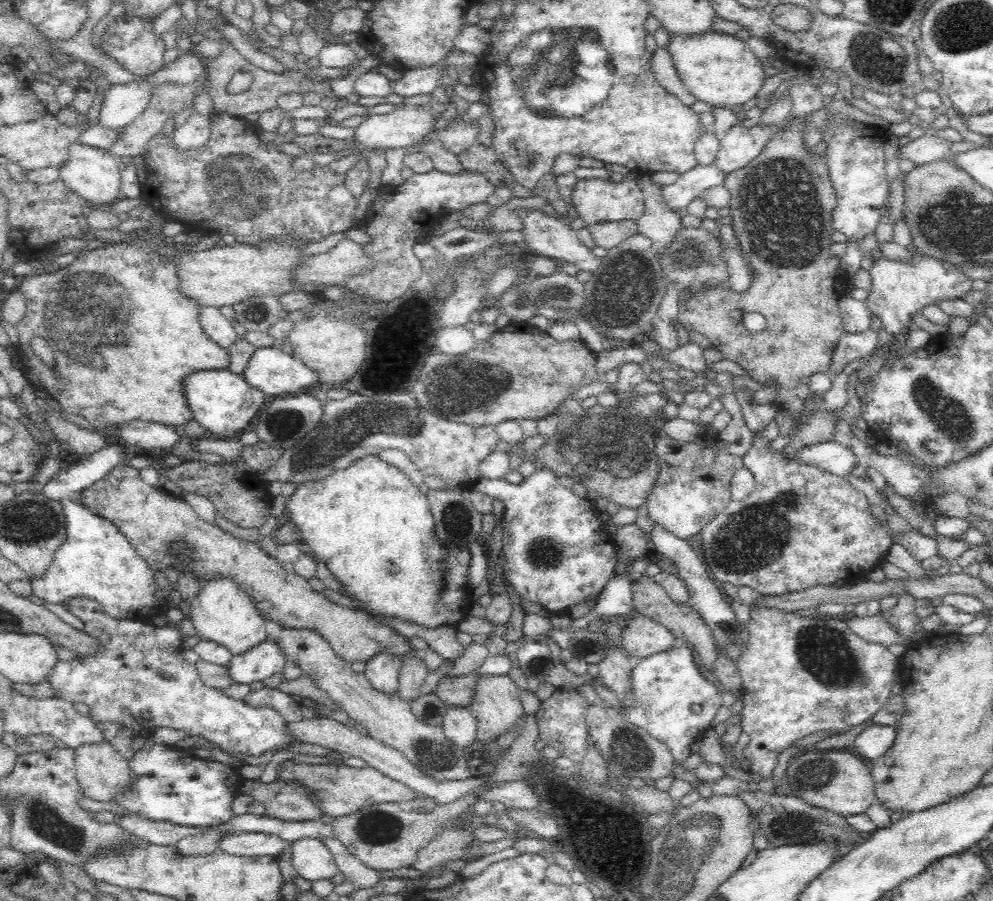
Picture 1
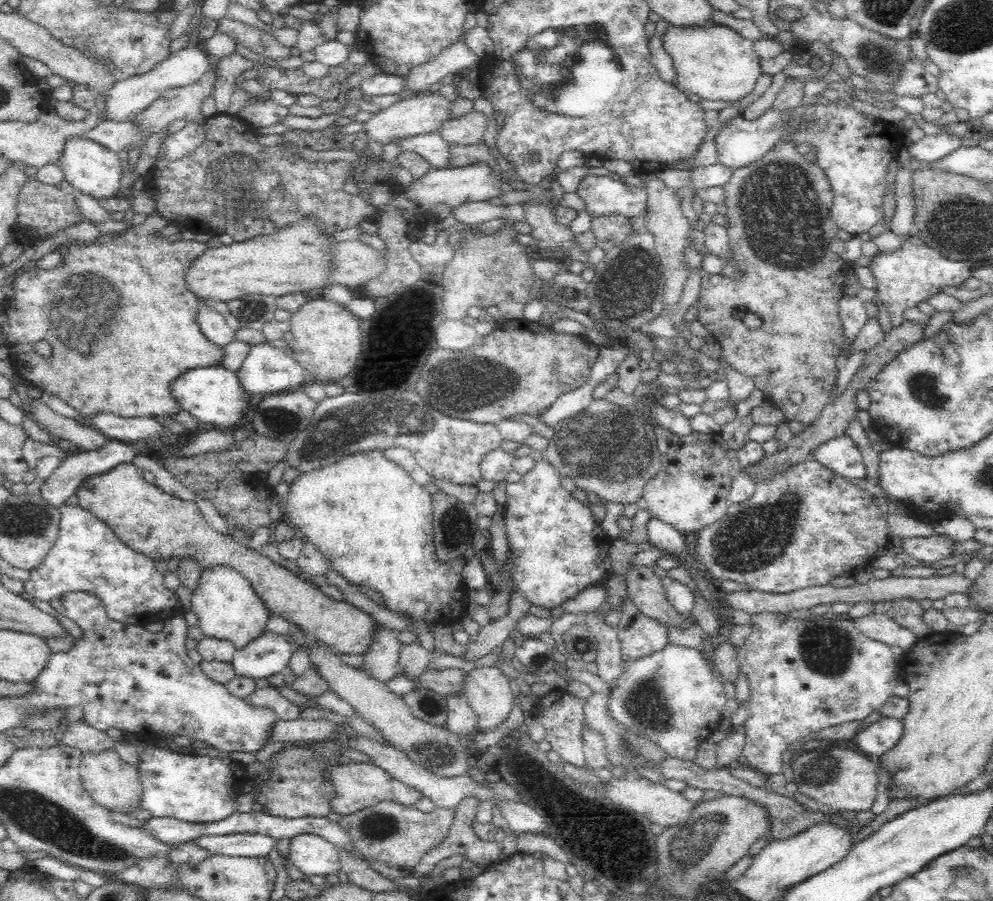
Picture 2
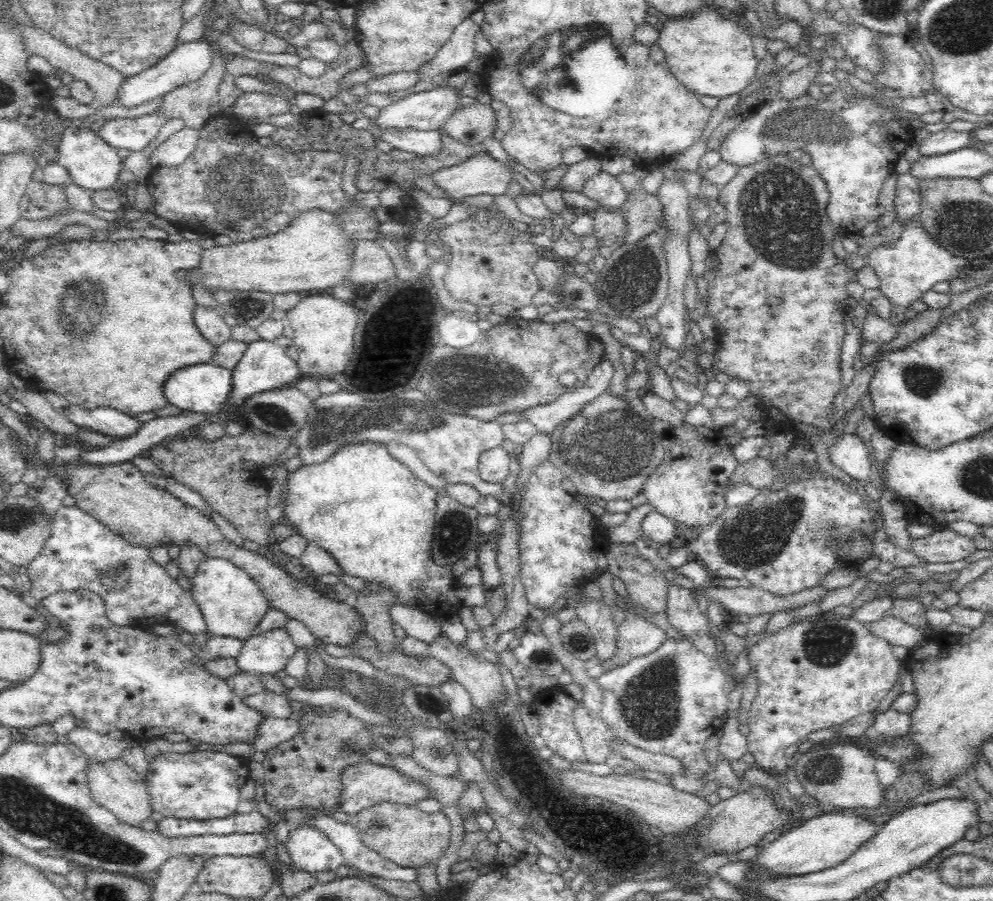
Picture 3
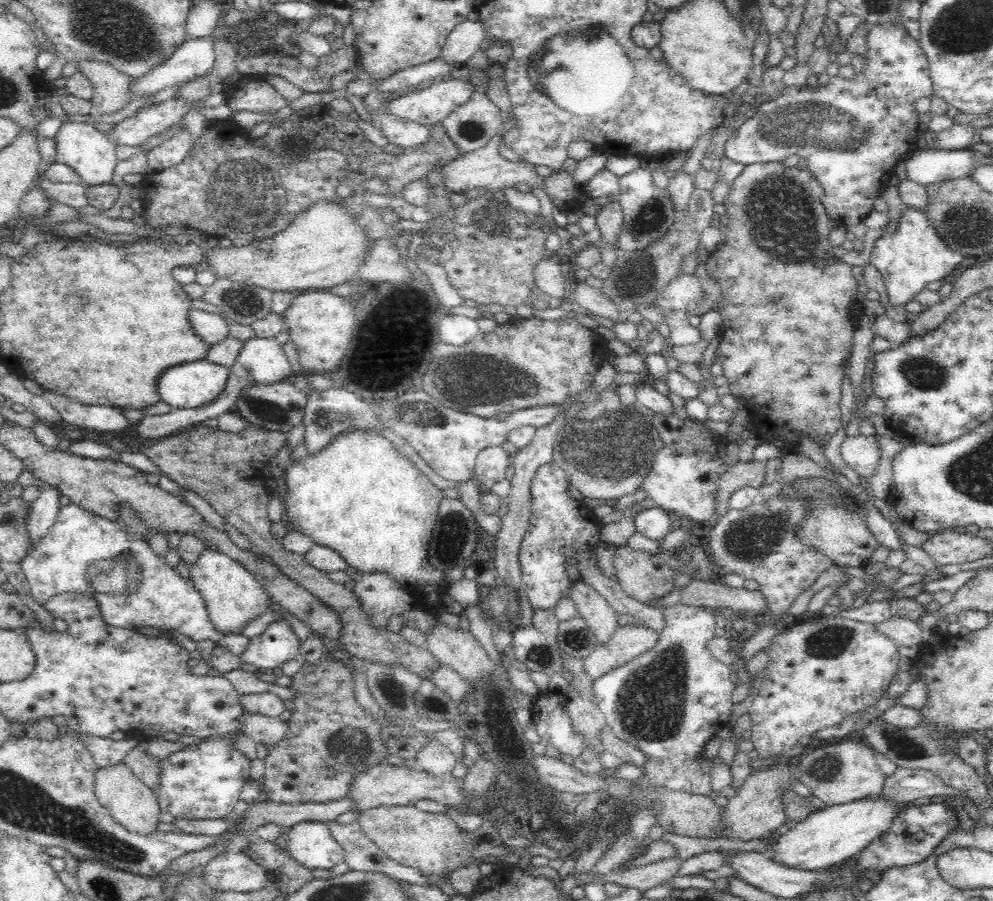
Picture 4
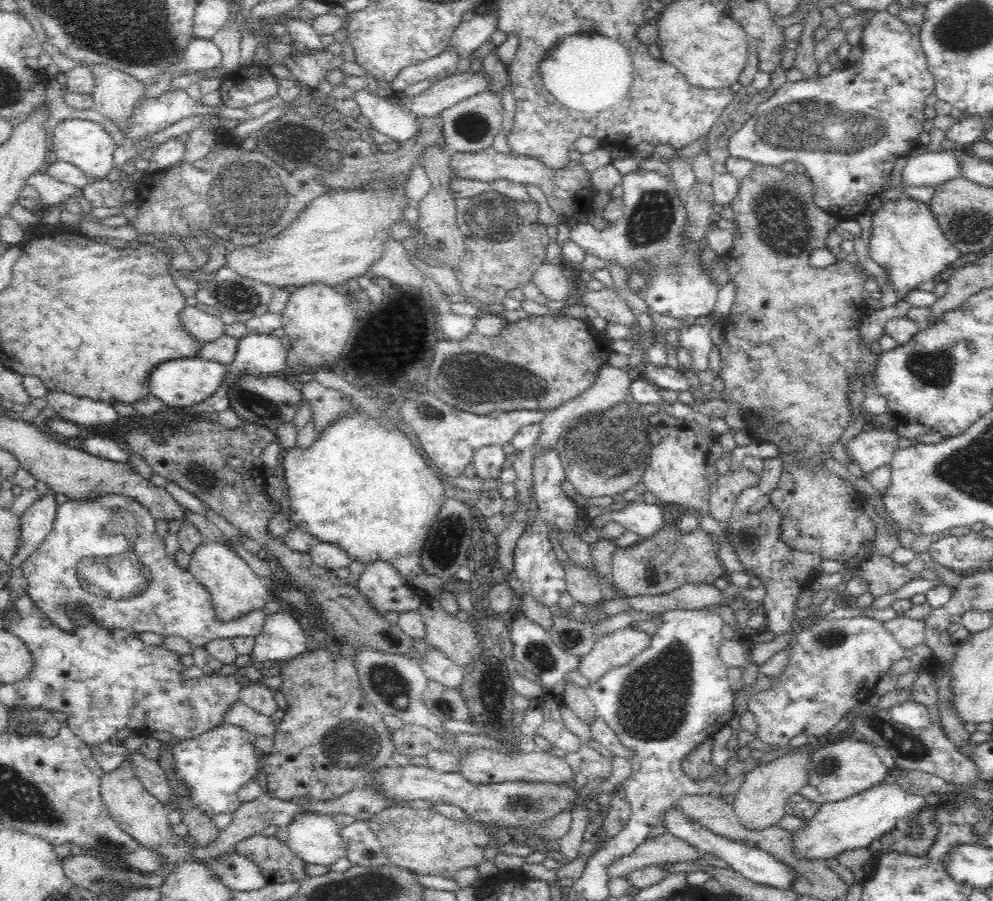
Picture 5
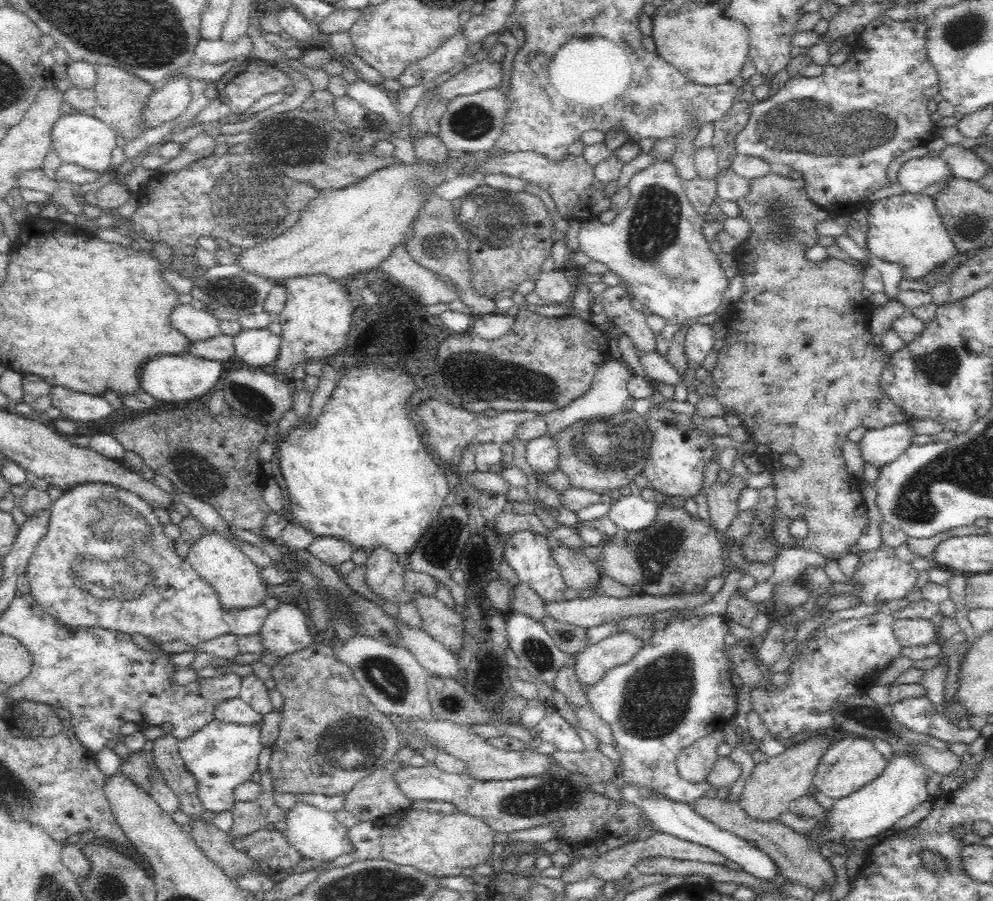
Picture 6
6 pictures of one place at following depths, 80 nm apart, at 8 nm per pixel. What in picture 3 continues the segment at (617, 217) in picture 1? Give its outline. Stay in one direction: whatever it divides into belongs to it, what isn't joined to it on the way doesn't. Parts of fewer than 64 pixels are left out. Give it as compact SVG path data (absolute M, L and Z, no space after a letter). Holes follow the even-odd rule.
M598 172L584 184L582 193L592 200L598 201L603 208L621 208L627 200L624 188L616 176L606 172Z

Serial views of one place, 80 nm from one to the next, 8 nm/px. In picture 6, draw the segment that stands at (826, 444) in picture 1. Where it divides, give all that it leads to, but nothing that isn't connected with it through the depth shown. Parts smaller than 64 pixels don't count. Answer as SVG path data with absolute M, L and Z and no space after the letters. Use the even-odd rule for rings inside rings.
M908 415L904 422L896 422L880 429L868 429L859 444L862 458L878 467L896 460L906 447L914 444L916 433L912 423L922 419L924 418Z

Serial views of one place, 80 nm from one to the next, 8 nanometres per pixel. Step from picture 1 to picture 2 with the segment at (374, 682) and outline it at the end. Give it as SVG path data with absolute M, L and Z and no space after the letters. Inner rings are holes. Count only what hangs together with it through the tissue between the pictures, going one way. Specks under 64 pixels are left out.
M375 621L375 632L364 654L364 664L370 668L376 681L386 682L400 673L399 655L402 644L396 632Z

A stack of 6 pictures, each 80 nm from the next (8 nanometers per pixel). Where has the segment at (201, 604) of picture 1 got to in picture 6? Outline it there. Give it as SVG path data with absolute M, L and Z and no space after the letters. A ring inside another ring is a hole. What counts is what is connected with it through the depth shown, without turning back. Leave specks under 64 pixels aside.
M204 530L189 546L187 561L193 569L216 590L220 603L226 611L246 609L260 604L267 597L267 583L258 574L258 567L228 539L214 532Z

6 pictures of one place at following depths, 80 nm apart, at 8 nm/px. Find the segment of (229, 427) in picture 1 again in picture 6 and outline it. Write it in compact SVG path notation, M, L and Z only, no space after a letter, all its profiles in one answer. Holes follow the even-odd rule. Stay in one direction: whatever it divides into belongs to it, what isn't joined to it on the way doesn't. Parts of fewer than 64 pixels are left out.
M187 351L178 354L156 354L144 360L136 372L140 388L158 402L164 402L163 405L200 401L200 397L209 395L212 386L218 382L221 375L219 361L200 358Z

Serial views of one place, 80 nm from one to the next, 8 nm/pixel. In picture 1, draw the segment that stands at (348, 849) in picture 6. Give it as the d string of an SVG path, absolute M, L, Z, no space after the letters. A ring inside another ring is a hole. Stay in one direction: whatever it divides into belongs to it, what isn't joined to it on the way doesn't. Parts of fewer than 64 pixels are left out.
M300 838L291 843L292 865L298 875L310 881L331 879L339 873L333 854L320 838Z

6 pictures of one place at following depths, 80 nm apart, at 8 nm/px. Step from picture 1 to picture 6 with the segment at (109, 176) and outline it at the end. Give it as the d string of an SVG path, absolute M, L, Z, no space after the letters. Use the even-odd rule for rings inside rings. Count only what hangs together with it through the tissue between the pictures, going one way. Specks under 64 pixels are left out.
M90 112L62 114L53 125L52 150L58 153L63 163L71 163L90 171L103 173L111 172L112 150L117 146L115 131L100 118L90 115Z

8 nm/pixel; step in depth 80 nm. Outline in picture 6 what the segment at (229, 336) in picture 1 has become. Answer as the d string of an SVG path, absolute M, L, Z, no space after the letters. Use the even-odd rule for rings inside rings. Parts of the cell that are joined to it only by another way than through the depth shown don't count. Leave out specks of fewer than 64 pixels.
M179 303L170 313L170 325L182 333L188 340L208 340L219 332L218 318L202 309L196 309L188 304Z

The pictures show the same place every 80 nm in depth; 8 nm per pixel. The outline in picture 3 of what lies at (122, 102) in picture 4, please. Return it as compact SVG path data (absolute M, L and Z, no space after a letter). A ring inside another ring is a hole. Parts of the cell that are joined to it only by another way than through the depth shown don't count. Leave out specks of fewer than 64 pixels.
M19 24L17 30L19 30L19 33L23 36L26 50L30 54L43 56L50 62L54 69L59 69L61 73L69 72L73 78L83 80L90 87L90 90L94 93L94 98L92 99L92 102L90 102L90 106L94 110L100 111L105 107L113 106L115 104L119 88L127 78L121 72L114 70L112 66L108 66L103 62L98 62L93 58L87 57L78 49L66 46L66 44L56 40L56 38L42 29Z

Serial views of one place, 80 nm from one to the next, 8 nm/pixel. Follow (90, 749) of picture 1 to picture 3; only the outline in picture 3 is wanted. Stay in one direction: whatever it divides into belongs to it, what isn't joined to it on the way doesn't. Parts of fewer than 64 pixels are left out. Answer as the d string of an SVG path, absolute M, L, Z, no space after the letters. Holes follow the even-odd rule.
M122 758L106 762L91 759L89 763L87 779L93 799L116 815L121 823L141 828L142 823L150 819L150 815L154 812L145 781Z

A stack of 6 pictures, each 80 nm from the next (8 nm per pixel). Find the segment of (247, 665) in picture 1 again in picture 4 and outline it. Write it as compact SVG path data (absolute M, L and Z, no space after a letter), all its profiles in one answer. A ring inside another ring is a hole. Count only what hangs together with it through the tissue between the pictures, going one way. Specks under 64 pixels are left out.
M282 618L272 622L260 636L252 638L248 650L239 658L262 671L272 672L284 662L298 658L301 644L291 624Z

